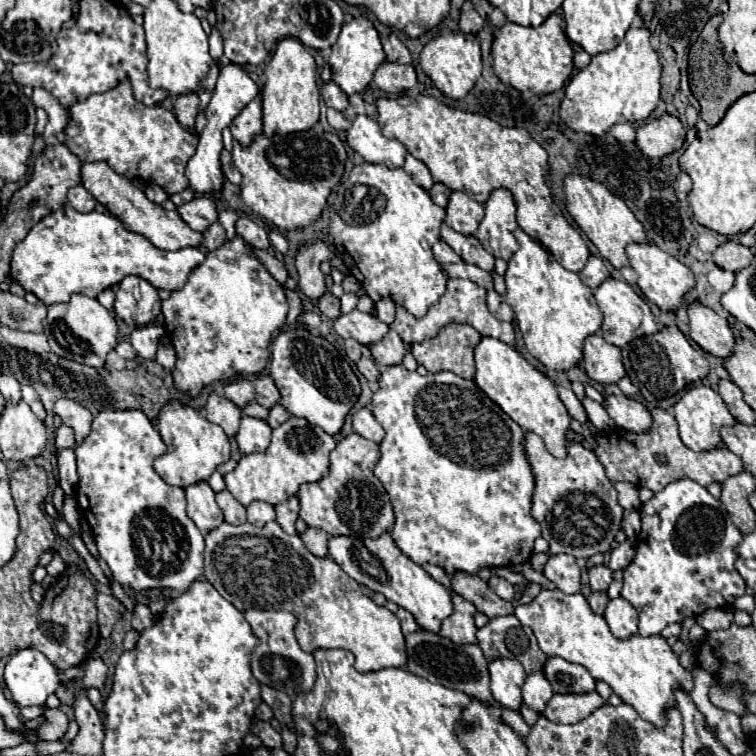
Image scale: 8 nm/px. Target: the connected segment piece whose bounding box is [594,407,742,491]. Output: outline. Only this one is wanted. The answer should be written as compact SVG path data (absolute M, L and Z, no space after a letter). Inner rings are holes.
M654 407L652 411L652 427L644 433L634 433L634 431L624 431L624 429L612 429L610 433L598 433L596 435L596 447L594 453L598 461L606 469L606 477L612 483L618 481L628 481L636 487L648 487L650 491L662 491L666 485L690 477L692 481L700 485L710 485L710 483L722 483L726 477L736 475L742 471L742 461L738 455L728 451L726 447L718 447L712 451L700 451L694 453L678 437L678 427L676 419L670 411Z

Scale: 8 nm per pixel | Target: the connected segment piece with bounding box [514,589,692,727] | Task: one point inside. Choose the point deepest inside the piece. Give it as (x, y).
(643, 670)

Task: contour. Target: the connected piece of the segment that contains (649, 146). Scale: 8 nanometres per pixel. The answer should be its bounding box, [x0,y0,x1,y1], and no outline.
[636,115,686,159]

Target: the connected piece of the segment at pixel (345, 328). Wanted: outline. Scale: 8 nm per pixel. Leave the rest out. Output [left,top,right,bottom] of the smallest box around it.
[334,309,388,345]

